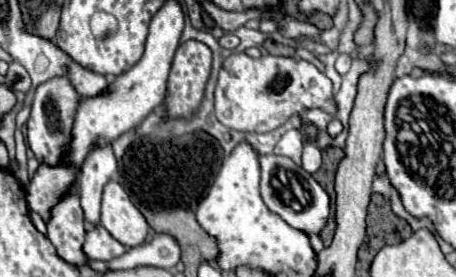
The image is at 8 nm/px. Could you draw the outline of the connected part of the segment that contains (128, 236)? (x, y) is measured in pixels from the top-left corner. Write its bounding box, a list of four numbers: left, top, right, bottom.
[101,180,149,246]

